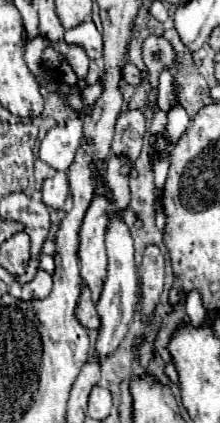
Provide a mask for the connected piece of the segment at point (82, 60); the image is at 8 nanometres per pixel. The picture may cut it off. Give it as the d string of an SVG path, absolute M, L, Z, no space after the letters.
M59 41L59 43L51 43L51 47L55 51L59 51L71 65L71 69L77 73L77 75L87 75L87 67L89 67L89 57L85 55L85 51L81 47L69 47L65 41Z

